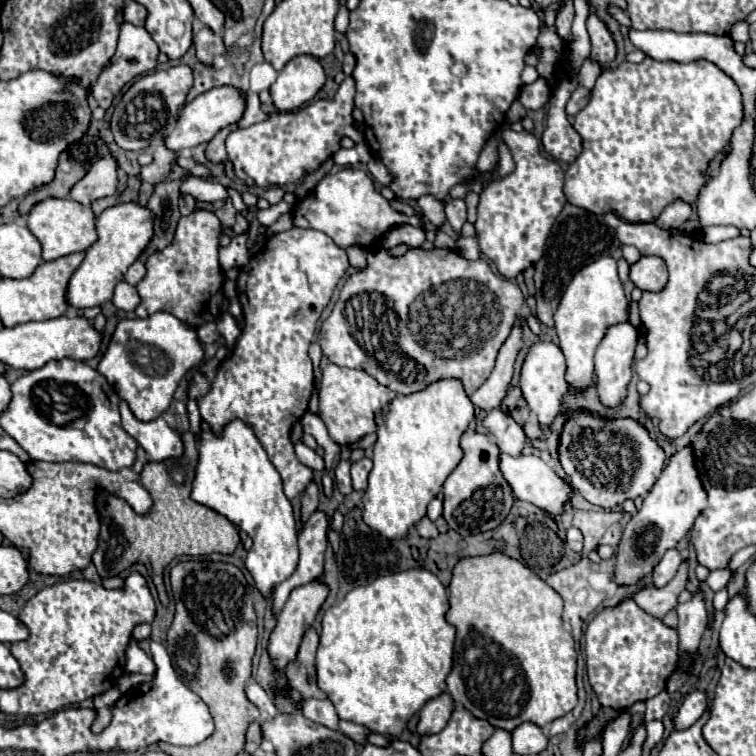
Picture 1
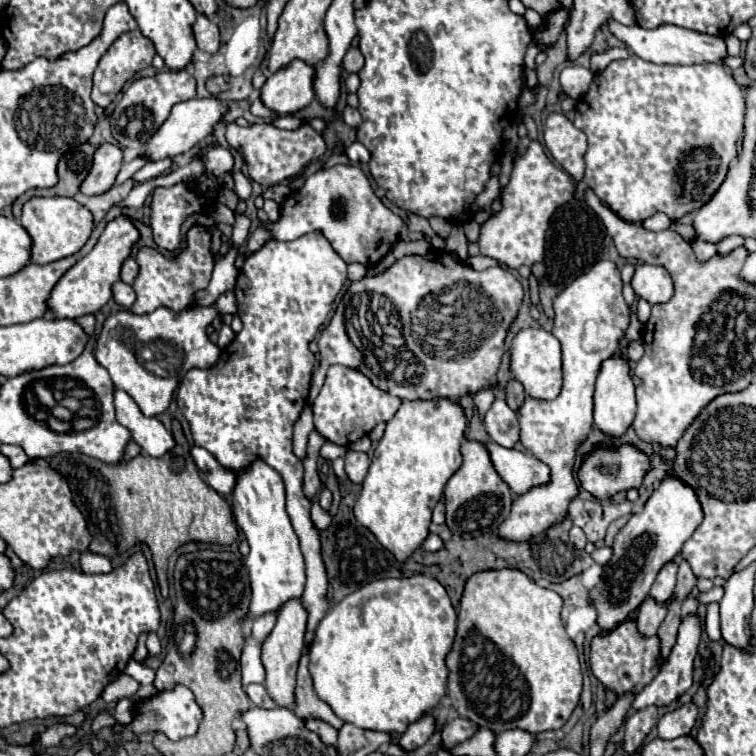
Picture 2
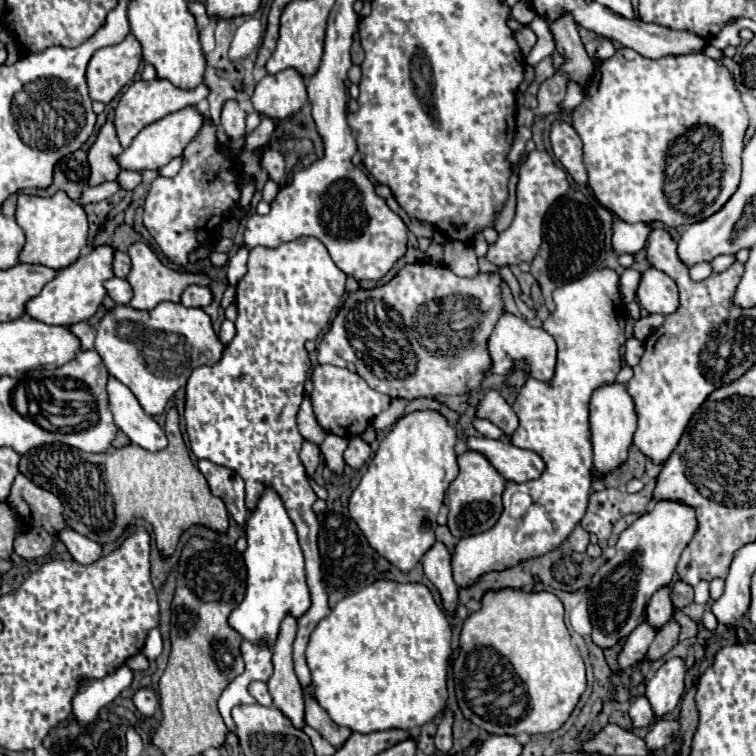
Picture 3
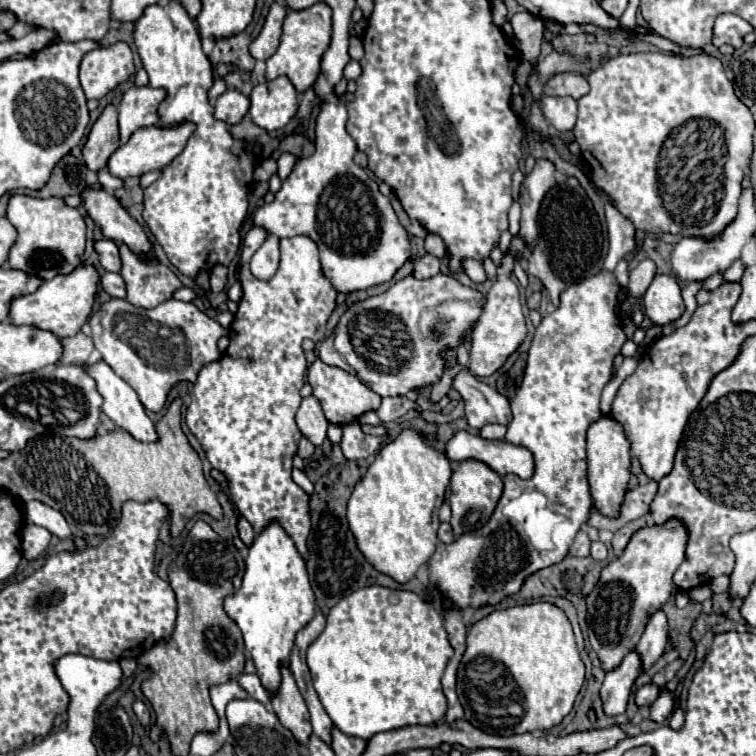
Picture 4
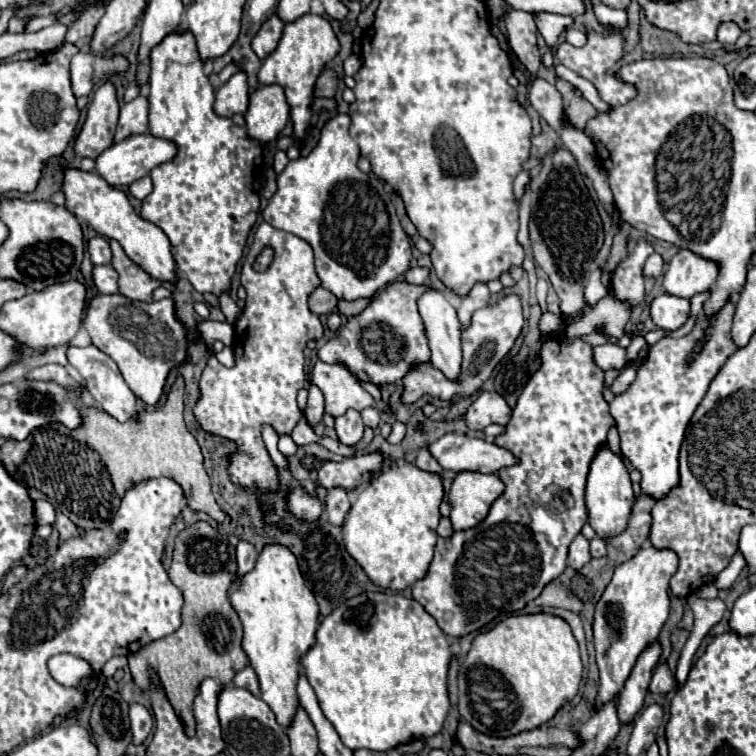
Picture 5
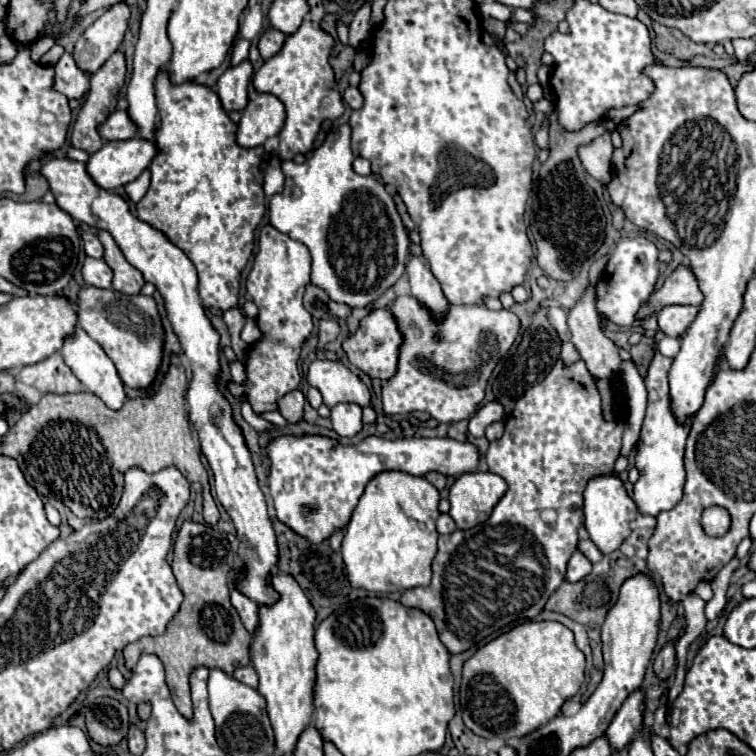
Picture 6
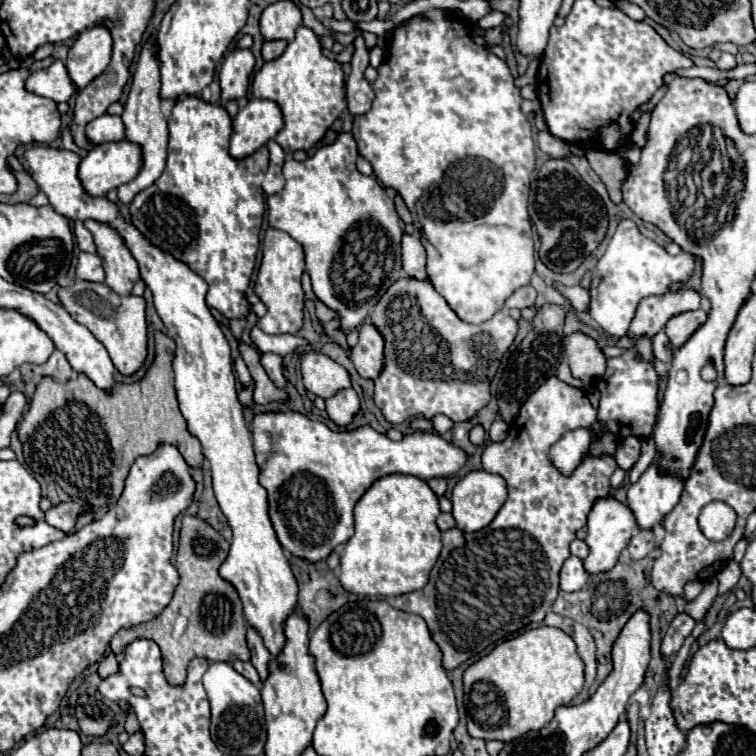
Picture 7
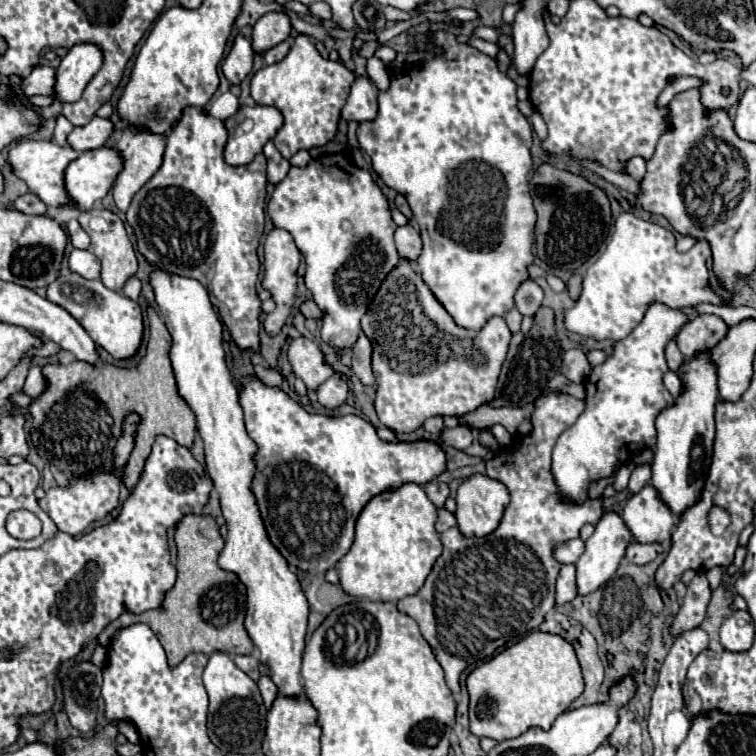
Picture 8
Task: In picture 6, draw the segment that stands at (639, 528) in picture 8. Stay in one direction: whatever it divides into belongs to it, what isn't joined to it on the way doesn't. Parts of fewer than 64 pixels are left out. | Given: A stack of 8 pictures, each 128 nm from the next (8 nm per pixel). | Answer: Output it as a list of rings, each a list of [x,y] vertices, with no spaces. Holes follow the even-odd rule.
[[[656,352],[644,378],[648,388],[648,408],[640,432],[640,442],[636,446],[636,468],[640,470],[640,478],[634,484],[632,500],[636,502],[640,514],[650,516],[658,516],[662,510],[670,510],[680,502],[686,478],[684,453],[690,428],[688,424],[678,424],[670,410],[670,396],[668,396],[670,364],[672,364],[670,358],[664,358],[660,352]]]

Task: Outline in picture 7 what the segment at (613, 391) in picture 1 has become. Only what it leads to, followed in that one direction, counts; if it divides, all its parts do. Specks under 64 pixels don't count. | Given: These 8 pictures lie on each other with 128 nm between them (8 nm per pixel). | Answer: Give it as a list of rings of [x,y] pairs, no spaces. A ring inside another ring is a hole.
[[[606,496],[606,498],[600,498],[590,516],[588,516],[588,524],[586,524],[586,546],[588,546],[588,556],[584,558],[584,570],[594,576],[596,572],[608,572],[616,566],[618,558],[620,558],[620,552],[626,548],[626,544],[630,542],[632,538],[632,530],[636,528],[636,520],[630,512],[630,508],[618,500],[614,500],[612,496]]]

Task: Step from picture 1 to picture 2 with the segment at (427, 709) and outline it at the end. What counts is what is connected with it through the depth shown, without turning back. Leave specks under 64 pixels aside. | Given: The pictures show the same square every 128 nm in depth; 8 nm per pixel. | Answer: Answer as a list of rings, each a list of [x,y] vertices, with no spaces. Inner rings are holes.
[[[426,714],[422,716],[418,722],[410,724],[408,730],[400,736],[398,740],[398,746],[406,752],[410,750],[416,750],[420,748],[422,744],[426,744],[426,740],[434,734],[434,716],[432,714]]]

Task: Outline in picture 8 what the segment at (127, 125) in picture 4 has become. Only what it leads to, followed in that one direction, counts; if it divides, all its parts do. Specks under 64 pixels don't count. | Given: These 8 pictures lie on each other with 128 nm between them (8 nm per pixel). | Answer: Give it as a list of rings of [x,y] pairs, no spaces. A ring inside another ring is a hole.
[[[92,118],[86,126],[78,126],[74,128],[68,136],[66,142],[70,148],[74,148],[76,152],[84,152],[84,150],[94,150],[94,148],[102,148],[106,138],[114,132],[114,126],[110,120],[104,118]]]

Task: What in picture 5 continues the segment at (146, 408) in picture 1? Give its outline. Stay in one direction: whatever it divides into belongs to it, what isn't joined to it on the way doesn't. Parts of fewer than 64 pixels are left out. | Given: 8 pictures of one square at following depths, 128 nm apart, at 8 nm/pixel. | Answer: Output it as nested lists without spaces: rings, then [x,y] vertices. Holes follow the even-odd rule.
[[[98,294],[88,302],[82,324],[88,330],[92,344],[118,364],[130,390],[148,406],[154,406],[160,400],[168,372],[186,358],[186,328],[174,316],[172,298],[138,302],[122,294]],[[206,320],[200,324],[200,332],[204,336],[204,340],[208,344],[212,344],[214,340],[220,340],[220,342],[230,342],[232,346],[232,340],[234,340],[234,328],[228,324],[228,322],[212,322],[212,320]]]

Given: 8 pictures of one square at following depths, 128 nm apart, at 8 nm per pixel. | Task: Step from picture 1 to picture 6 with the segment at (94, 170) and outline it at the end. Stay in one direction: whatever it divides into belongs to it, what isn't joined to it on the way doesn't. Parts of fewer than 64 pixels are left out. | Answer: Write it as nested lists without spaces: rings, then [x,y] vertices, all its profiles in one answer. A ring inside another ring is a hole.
[[[114,52],[108,58],[106,66],[102,66],[96,74],[90,76],[88,96],[86,96],[86,100],[84,100],[84,104],[80,108],[80,114],[76,118],[76,124],[72,128],[72,138],[70,140],[72,140],[74,148],[80,148],[80,150],[84,150],[88,154],[94,154],[96,150],[100,150],[104,146],[104,140],[100,138],[96,128],[98,128],[98,124],[102,124],[108,118],[110,112],[116,110],[116,98],[118,98],[118,92],[120,92],[120,88],[124,84],[124,78],[126,78],[126,58],[124,58],[122,52]]]

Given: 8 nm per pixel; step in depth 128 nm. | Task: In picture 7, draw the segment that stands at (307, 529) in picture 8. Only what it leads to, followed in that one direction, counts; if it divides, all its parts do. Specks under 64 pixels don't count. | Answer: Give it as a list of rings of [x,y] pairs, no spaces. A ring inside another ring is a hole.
[[[256,412],[250,424],[256,462],[260,466],[260,484],[268,492],[268,514],[276,536],[284,550],[300,560],[326,560],[336,546],[346,544],[354,534],[352,510],[364,492],[380,478],[388,474],[410,474],[420,480],[446,478],[456,474],[468,460],[468,456],[454,444],[440,438],[434,432],[414,432],[400,442],[388,440],[372,426],[360,426],[356,430],[334,432],[322,422],[314,422],[308,416],[288,412]]]

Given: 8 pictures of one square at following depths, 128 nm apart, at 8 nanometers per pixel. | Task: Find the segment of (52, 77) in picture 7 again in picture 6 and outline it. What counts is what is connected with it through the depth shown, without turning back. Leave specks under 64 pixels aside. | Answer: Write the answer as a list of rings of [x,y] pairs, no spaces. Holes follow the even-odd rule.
[[[64,54],[56,66],[54,66],[54,84],[52,88],[56,88],[56,92],[64,94],[68,100],[72,98],[82,98],[84,90],[88,90],[90,86],[90,78],[84,76],[84,72],[76,66],[72,54]]]

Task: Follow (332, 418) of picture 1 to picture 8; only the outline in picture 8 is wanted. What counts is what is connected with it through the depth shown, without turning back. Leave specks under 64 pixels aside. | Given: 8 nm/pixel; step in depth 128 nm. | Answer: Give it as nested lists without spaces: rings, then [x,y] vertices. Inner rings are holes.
[[[294,338],[288,346],[288,362],[298,378],[304,380],[304,384],[310,390],[316,390],[324,380],[328,380],[334,374],[332,366],[324,364],[324,356],[318,348],[318,344],[310,338]]]

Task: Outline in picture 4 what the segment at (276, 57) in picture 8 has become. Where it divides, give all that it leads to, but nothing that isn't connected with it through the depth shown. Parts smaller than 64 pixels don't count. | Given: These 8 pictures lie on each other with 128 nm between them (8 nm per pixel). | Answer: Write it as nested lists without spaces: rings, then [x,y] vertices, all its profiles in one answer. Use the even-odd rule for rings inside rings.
[[[272,4],[268,16],[266,16],[266,22],[262,26],[262,32],[258,34],[258,38],[250,44],[250,54],[256,58],[256,60],[268,60],[278,44],[280,44],[280,34],[282,34],[282,22],[284,22],[284,16],[286,16],[288,8],[284,4]]]

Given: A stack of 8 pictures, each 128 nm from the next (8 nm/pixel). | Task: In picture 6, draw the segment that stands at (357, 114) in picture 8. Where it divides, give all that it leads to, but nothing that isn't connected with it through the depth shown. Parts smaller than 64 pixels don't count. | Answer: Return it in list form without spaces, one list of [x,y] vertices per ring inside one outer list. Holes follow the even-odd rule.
[[[366,2],[350,22],[350,46],[354,50],[360,50],[360,44],[366,40],[370,32],[370,2]],[[348,86],[346,92],[344,92],[344,100],[350,108],[360,108],[364,104],[364,96],[362,92],[356,88],[356,86]]]

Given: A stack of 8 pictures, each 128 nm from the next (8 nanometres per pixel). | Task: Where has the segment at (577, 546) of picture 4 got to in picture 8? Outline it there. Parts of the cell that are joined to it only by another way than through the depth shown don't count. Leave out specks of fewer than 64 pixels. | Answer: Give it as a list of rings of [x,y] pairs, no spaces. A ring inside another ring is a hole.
[[[566,564],[560,568],[558,580],[556,580],[556,604],[566,604],[576,598],[576,568],[572,564]]]

